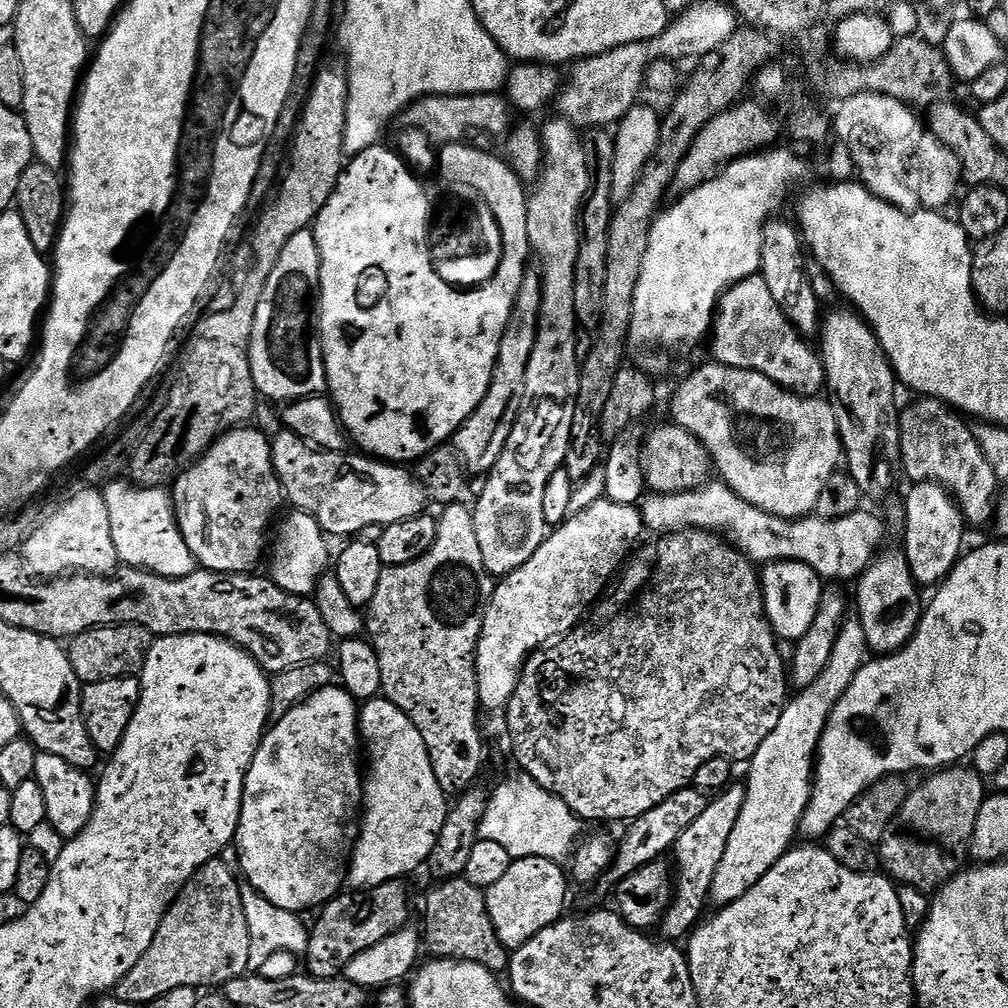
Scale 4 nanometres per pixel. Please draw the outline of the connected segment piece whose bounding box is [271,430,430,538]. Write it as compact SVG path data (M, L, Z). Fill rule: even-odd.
M287 430L276 435L271 445L274 470L284 488L287 503L289 505L292 503L293 509L309 512L329 537L348 536L344 538L352 538L368 526L393 524L415 516L423 516L427 509L424 507L430 504L428 491L416 476L415 471L408 469L407 472L404 469L407 467L399 463L373 458L368 454L351 456L351 451L348 450L324 452L321 448L305 444L303 440Z

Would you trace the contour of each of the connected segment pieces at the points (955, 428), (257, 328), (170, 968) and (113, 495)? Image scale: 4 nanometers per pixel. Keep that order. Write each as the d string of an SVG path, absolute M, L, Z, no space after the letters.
M919 397L901 409L899 420L900 459L904 475L912 482L932 481L944 485L959 504L969 525L993 519L998 499L998 479L985 458L975 431L951 405L932 397Z
M315 231L294 234L278 258L278 266L266 278L266 290L262 290L262 302L258 302L258 314L254 314L254 334L252 335L252 377L259 395L268 400L291 402L307 396L318 396L328 392L328 375L324 361L324 347L320 341L320 251Z
M217 858L206 862L180 891L162 918L150 950L138 958L126 978L116 983L115 999L129 1006L155 1005L178 986L208 990L248 972L250 930L242 906L241 881L222 861Z
M127 479L112 480L103 489L106 510L110 510L110 534L114 538L114 550L117 561L129 568L144 568L166 578L182 578L197 571L198 565L186 538L182 538L176 521L176 509L172 497L164 488L142 488Z

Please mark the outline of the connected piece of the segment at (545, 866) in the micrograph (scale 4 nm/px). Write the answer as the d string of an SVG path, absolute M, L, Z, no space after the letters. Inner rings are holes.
M522 858L513 860L510 870L499 882L494 882L484 893L494 930L502 945L509 950L522 947L534 934L546 930L565 915L564 903L568 900L568 880L559 863L550 858Z

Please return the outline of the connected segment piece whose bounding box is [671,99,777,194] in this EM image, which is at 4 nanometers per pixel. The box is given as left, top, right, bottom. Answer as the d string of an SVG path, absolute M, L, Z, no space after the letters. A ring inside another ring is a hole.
M747 100L737 102L727 112L715 116L700 131L698 138L694 138L694 144L690 146L686 158L682 158L682 166L678 166L678 174L671 186L673 193L689 192L691 188L697 188L699 184L715 176L725 164L777 143L775 118L763 108L765 107L763 103L760 105Z

